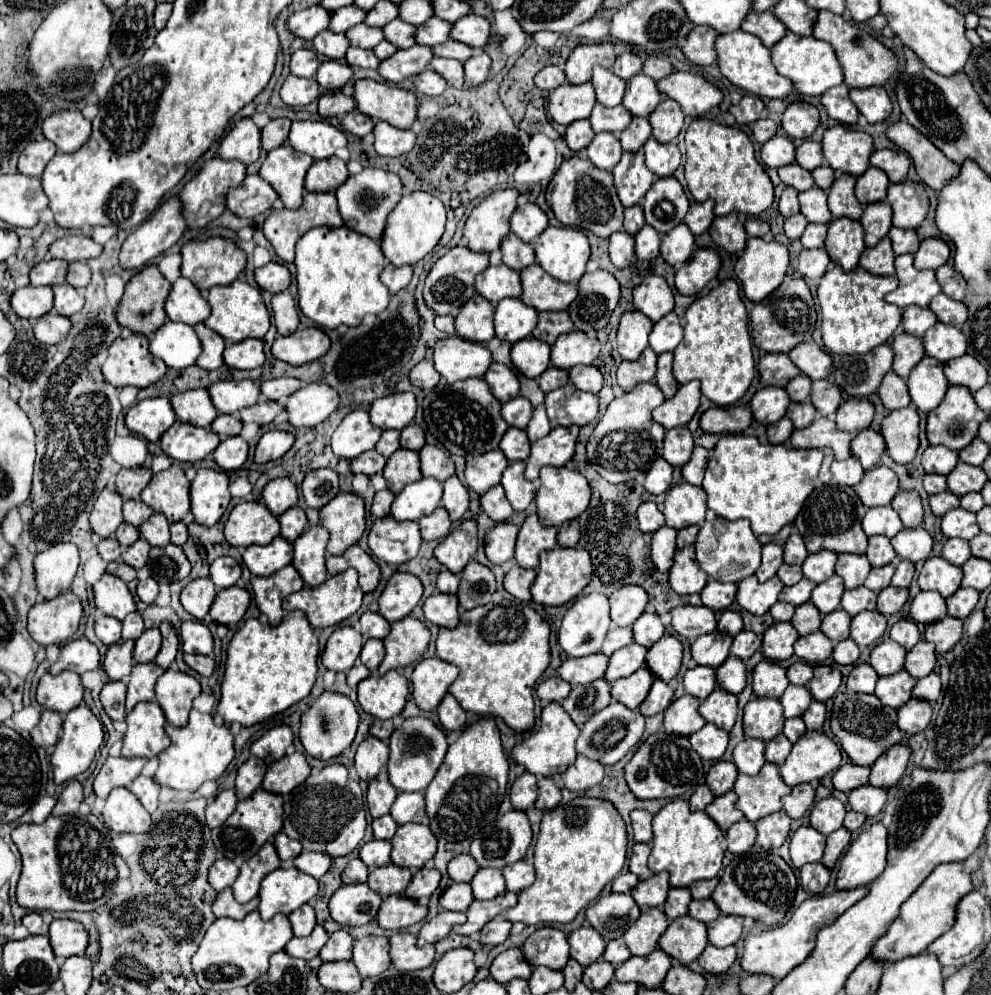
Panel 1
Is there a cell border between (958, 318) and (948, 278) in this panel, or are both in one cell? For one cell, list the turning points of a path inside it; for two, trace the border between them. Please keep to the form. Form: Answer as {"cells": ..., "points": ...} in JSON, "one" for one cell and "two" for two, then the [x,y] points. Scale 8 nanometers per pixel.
{"cells":"two","points":[[942,293],[945,293],[947,296],[949,296],[949,298],[952,298],[953,300],[963,301]]}

